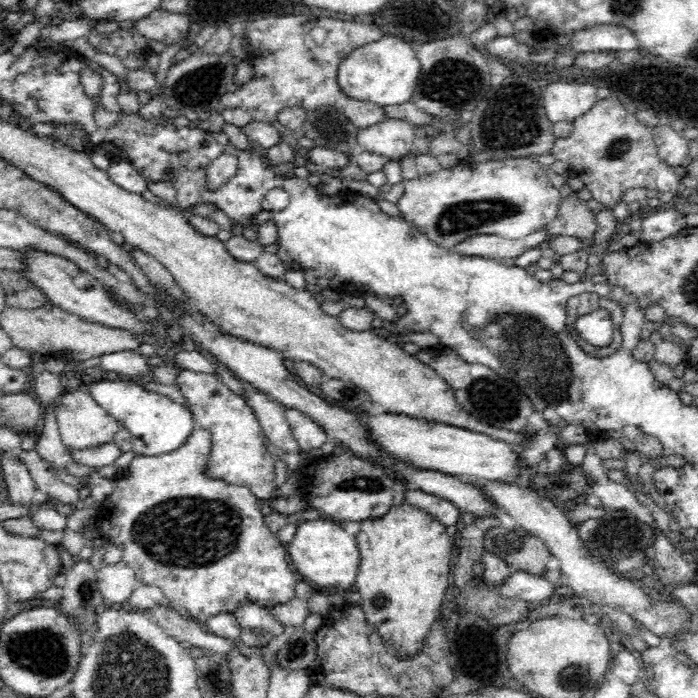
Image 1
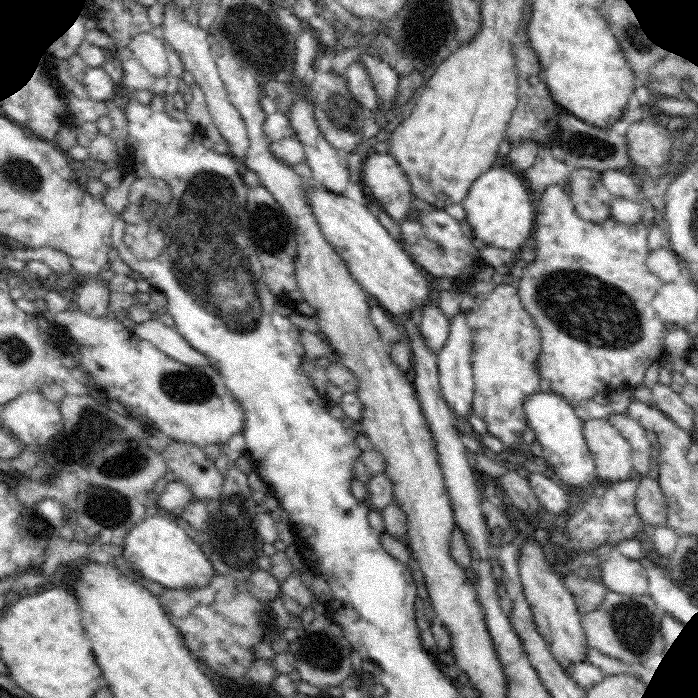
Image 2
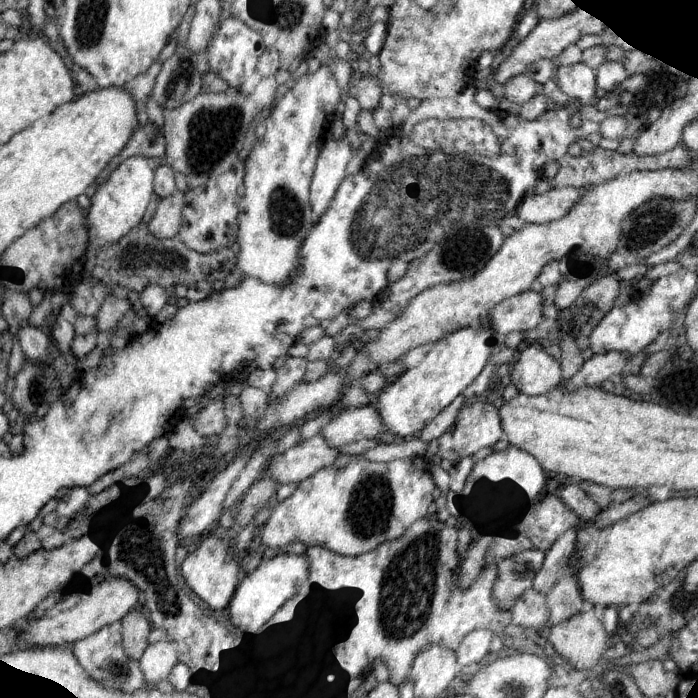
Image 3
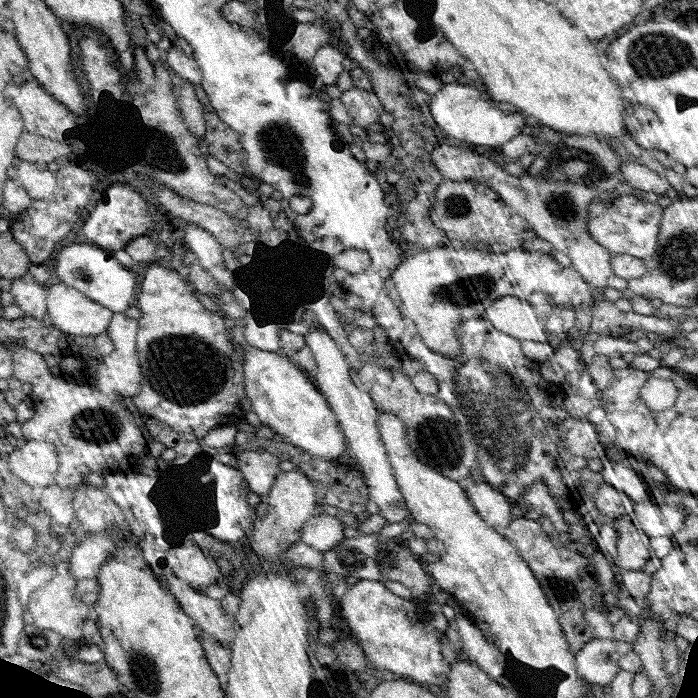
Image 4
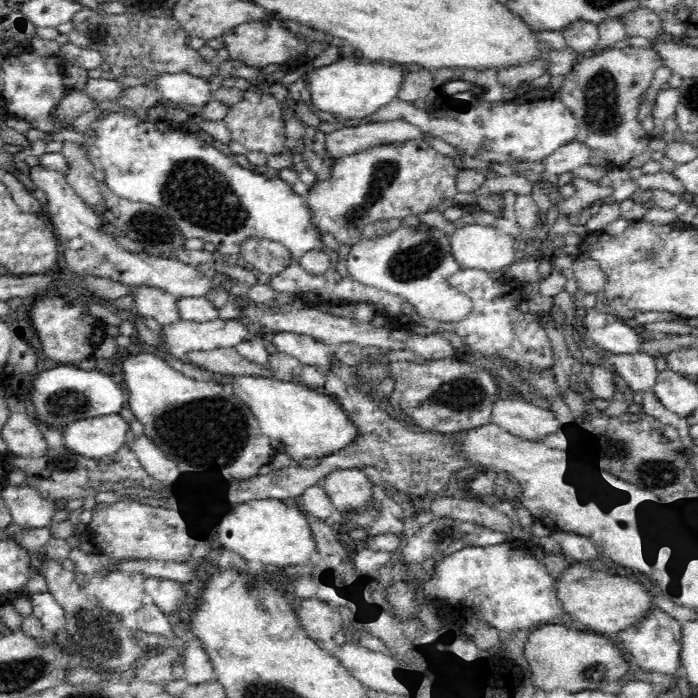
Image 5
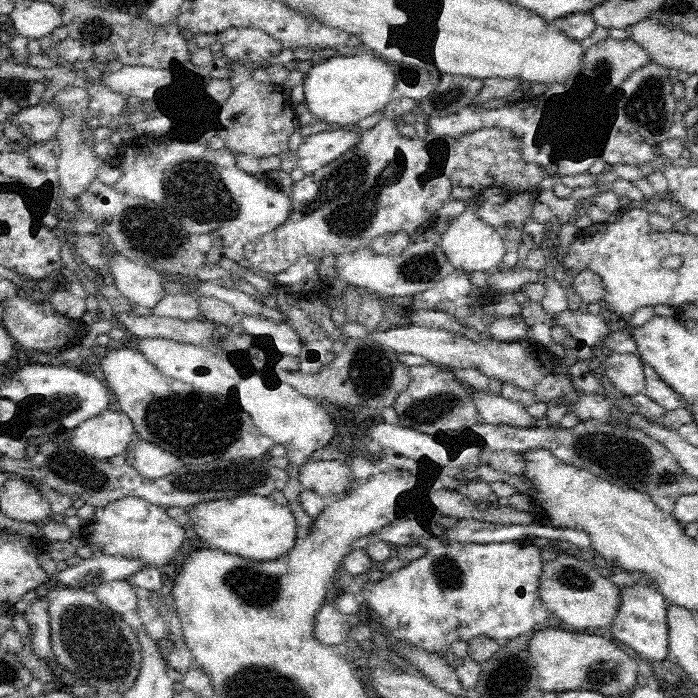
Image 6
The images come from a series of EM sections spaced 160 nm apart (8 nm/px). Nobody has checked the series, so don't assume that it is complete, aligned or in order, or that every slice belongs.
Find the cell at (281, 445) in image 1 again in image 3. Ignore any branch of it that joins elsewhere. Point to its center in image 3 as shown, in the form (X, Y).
(297, 463)

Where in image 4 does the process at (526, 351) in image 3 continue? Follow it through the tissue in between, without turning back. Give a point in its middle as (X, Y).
(324, 533)

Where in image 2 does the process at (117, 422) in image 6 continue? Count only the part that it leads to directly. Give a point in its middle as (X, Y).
(612, 453)

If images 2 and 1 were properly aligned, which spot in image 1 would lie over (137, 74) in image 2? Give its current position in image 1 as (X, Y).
(684, 440)

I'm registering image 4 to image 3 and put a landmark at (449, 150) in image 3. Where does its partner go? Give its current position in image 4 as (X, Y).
(549, 435)

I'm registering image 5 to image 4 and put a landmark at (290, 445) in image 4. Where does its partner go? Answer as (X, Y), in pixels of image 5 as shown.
(338, 461)

